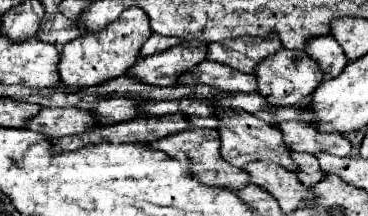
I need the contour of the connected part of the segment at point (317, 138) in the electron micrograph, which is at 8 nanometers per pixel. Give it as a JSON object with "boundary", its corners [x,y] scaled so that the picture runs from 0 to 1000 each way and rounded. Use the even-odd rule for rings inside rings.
{"boundary":[[[755,565],[745,583],[761,593],[772,667],[799,704],[837,704],[837,713],[891,704],[908,722],[946,722],[957,694],[957,667],[940,639],[929,639],[924,620],[870,611],[853,574]]]}

